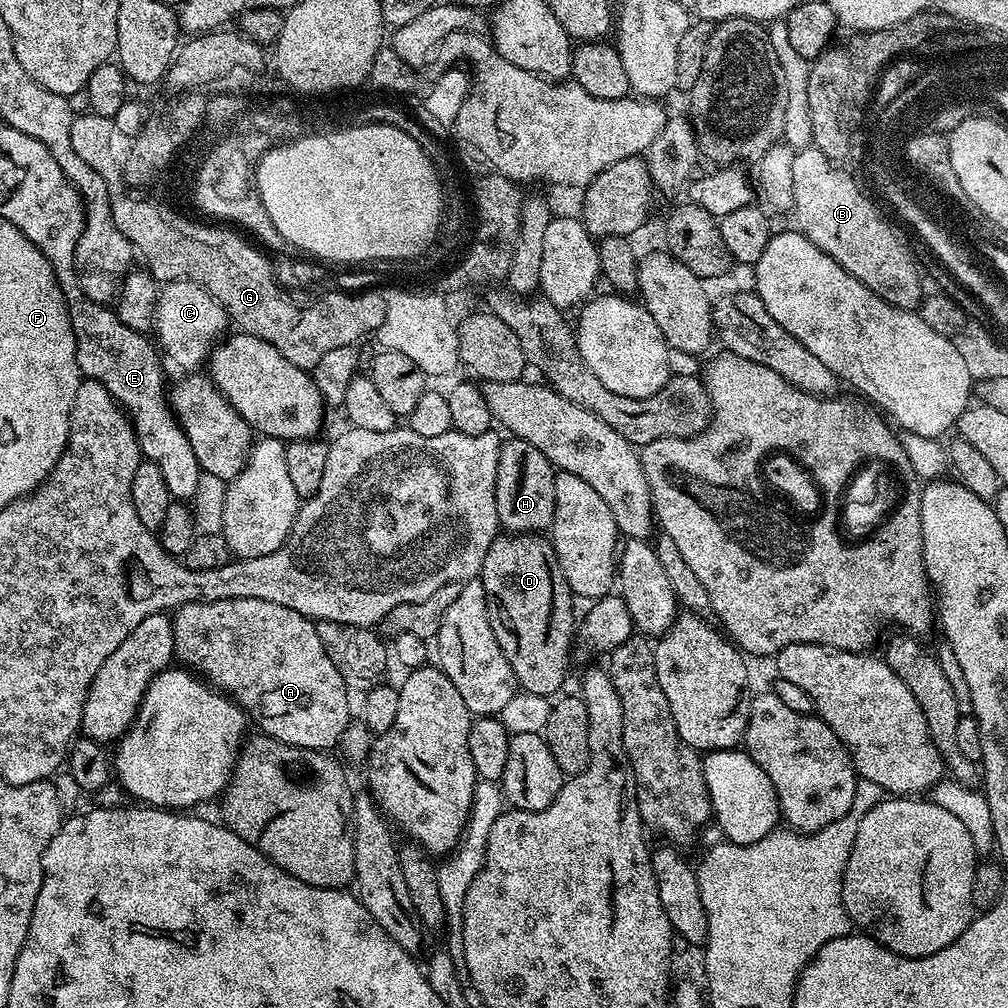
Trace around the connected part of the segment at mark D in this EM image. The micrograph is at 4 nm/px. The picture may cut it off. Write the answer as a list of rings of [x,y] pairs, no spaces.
[[[540,534],[497,535],[486,554],[486,560],[482,562],[478,578],[482,582],[482,590],[486,590],[490,630],[494,630],[494,638],[498,638],[502,654],[506,654],[506,662],[510,662],[510,670],[514,670],[517,685],[530,694],[555,697],[568,676],[568,651],[572,648],[572,640],[574,644],[578,612],[576,616],[572,609],[574,597],[552,549],[551,539]]]

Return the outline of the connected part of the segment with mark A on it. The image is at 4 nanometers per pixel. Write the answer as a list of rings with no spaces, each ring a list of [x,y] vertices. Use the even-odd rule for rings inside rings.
[[[234,598],[233,600],[219,600],[218,602],[202,602],[195,600],[189,604],[183,604],[175,609],[172,616],[172,629],[174,630],[174,646],[176,647],[175,659],[181,665],[187,666],[193,673],[199,674],[213,688],[224,693],[225,696],[232,697],[245,713],[254,721],[261,733],[265,736],[272,736],[278,742],[298,746],[299,748],[309,748],[310,750],[332,750],[332,747],[339,745],[344,738],[344,732],[348,729],[350,715],[348,716],[348,695],[350,689],[345,684],[342,676],[338,674],[337,667],[330,662],[326,649],[322,646],[322,641],[318,636],[315,623],[307,616],[298,614],[286,606],[278,606],[278,602],[262,602],[262,598]]]

